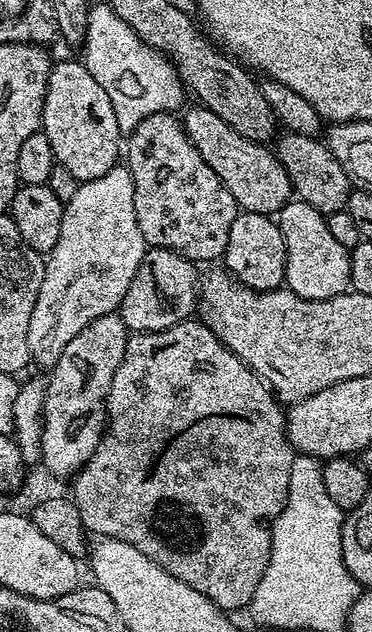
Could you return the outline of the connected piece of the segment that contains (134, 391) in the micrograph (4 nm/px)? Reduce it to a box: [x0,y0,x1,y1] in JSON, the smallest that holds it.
[73,318,297,609]

